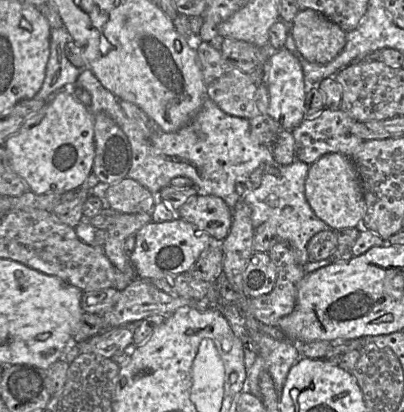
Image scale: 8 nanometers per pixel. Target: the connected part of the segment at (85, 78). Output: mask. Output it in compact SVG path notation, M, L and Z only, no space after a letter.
M65 27L52 28L50 35L50 55L46 65L44 80L33 99L49 100L53 94L72 85L85 88L91 96L90 111L95 115L100 112L110 116L122 129L128 138L131 148L131 166L126 178L133 179L147 188L155 198L160 190L169 185L175 177L187 177L194 182L194 186L201 194L222 198L233 209L238 201L243 200L251 210L251 221L256 229L264 222L272 223L280 241L286 242L294 251L297 262L305 265L310 262L307 253L309 240L317 233L332 230L324 221L318 218L305 197L305 181L310 165L300 160L294 160L289 165L277 163L270 146L260 144L250 135L249 120L232 116L222 111L211 99L205 98L203 104L193 119L176 132L167 133L159 129L145 135L139 125L129 119L119 105L119 99L106 89L89 68L79 69L74 66L65 55L65 46L70 39Z

